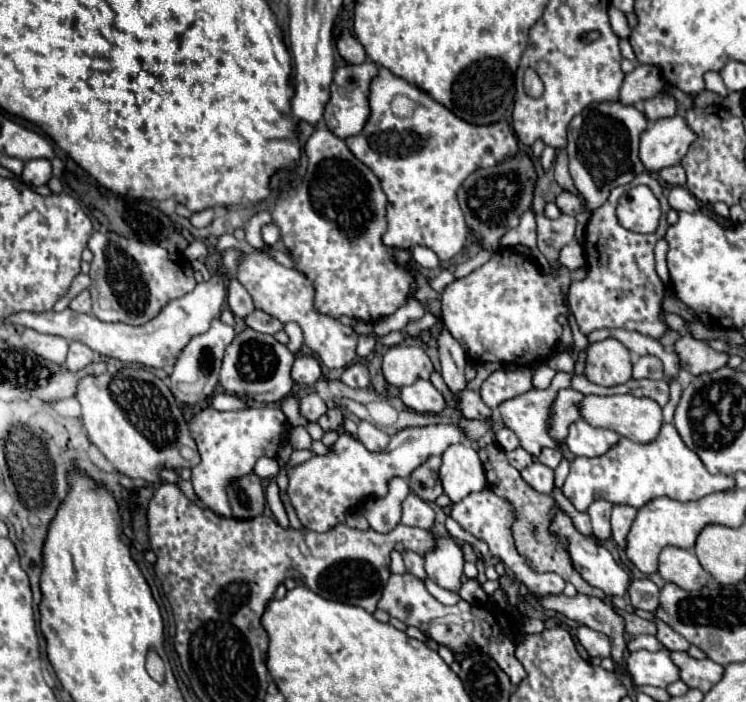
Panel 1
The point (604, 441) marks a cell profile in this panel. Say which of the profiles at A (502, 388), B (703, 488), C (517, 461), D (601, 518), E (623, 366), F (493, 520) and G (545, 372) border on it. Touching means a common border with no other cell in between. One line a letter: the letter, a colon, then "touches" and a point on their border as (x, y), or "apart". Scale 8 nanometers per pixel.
A: apart
B: touches (600, 454)
C: apart
D: apart
E: apart
F: apart
G: apart

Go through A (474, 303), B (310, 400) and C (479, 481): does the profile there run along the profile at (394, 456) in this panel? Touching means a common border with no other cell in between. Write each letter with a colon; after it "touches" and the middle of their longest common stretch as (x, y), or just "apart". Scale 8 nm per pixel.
A: apart
B: apart
C: touches (452, 444)

